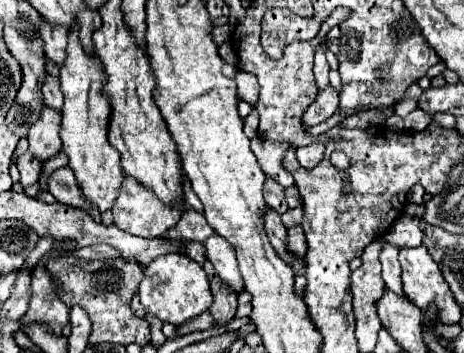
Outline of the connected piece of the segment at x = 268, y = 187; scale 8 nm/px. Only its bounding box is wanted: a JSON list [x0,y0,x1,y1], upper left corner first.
[264,178,288,212]

